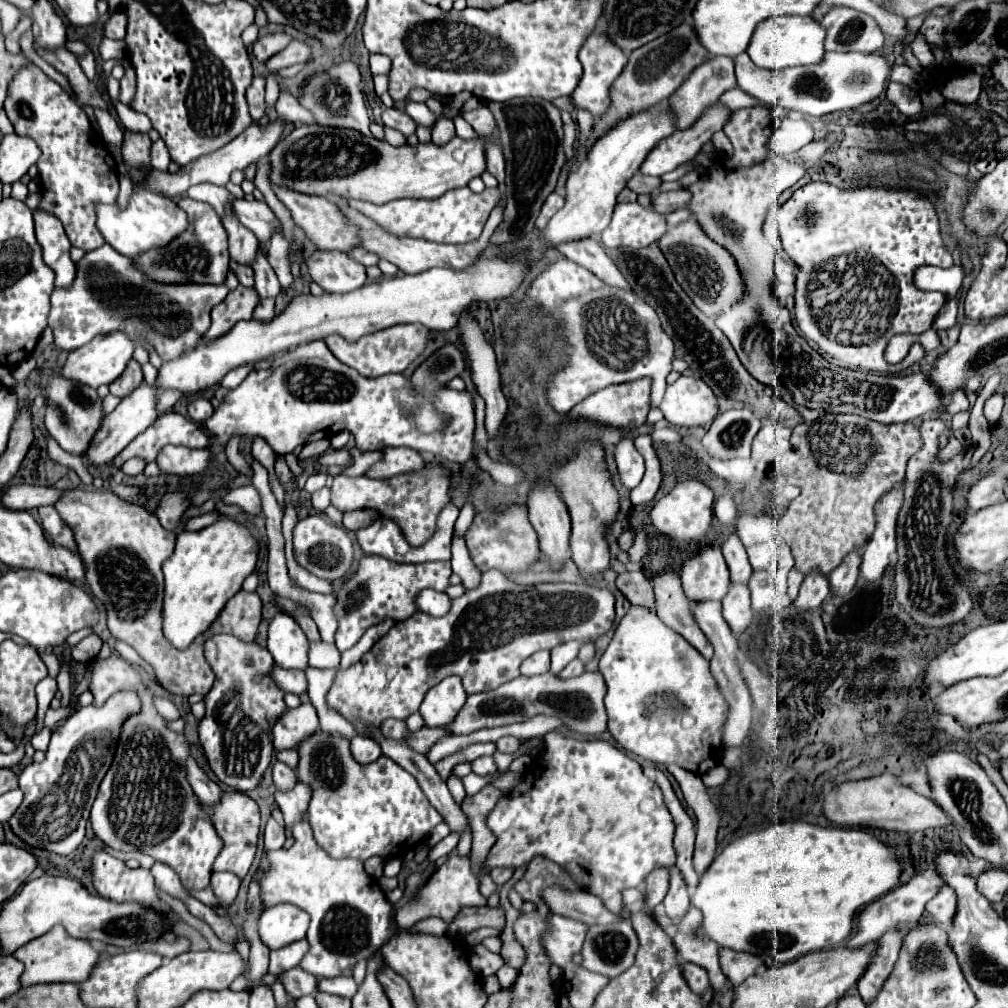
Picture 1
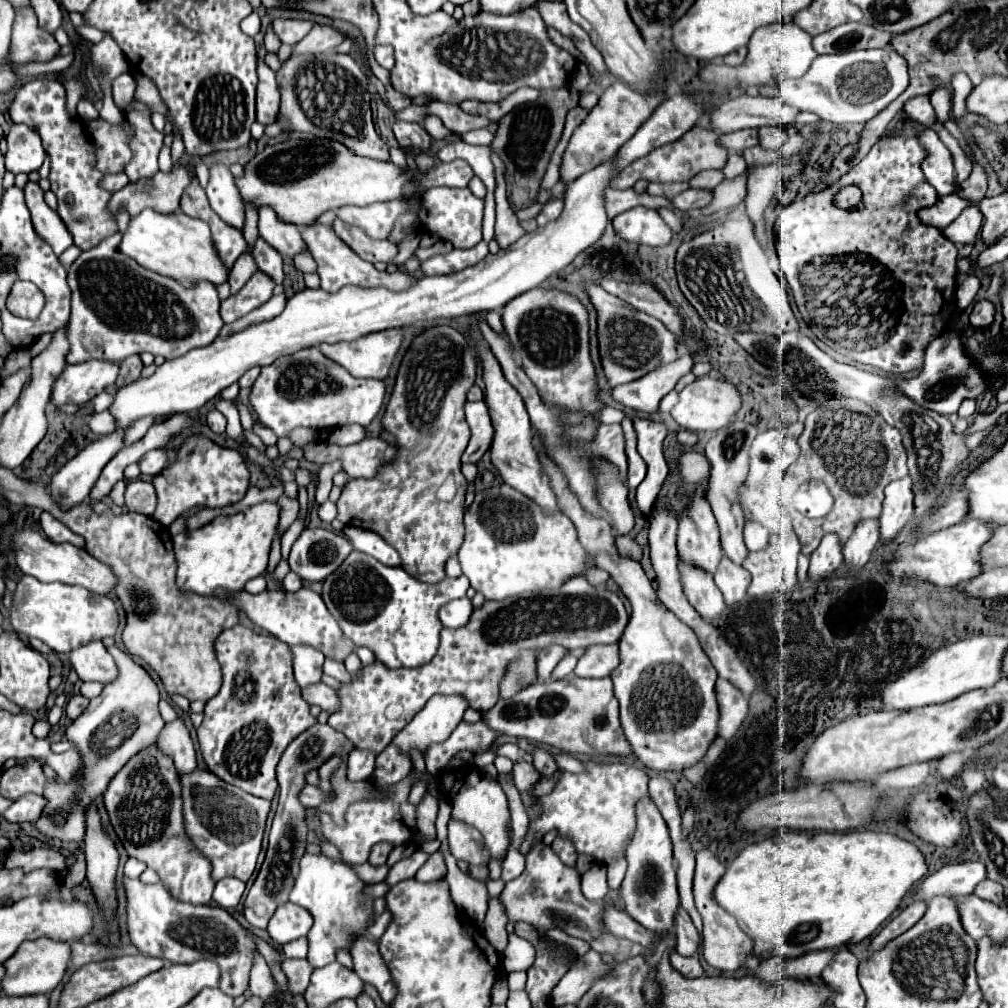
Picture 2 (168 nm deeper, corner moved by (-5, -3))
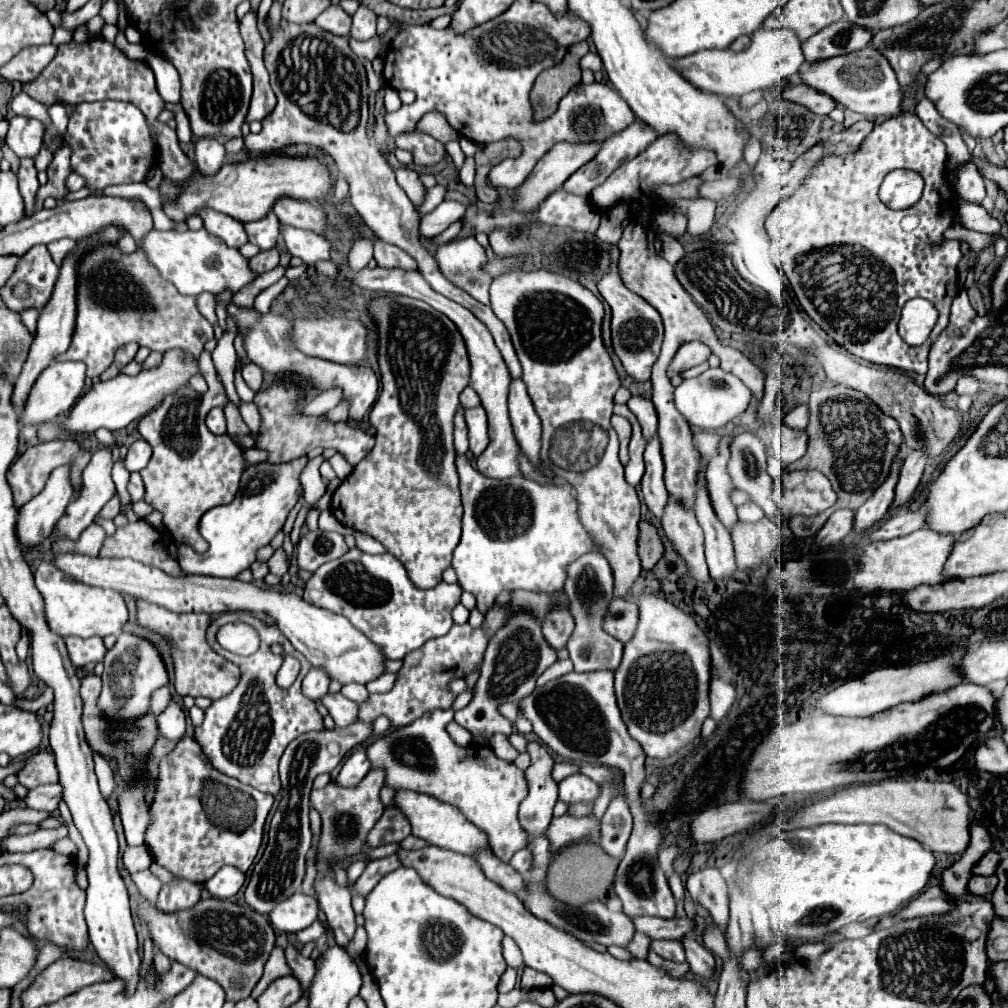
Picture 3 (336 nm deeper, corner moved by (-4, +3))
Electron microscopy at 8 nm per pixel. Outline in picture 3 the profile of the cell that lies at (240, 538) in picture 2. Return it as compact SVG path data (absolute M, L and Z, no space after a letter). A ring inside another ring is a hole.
M304 454L284 464L260 462L256 466L248 466L240 480L240 490L236 498L226 506L216 506L208 510L200 520L200 534L210 544L210 548L204 554L196 554L190 548L178 548L178 562L182 572L234 578L238 572L250 568L250 564L256 560L258 548L270 544L270 540L282 530L290 510L302 496L300 472L306 464L308 458Z

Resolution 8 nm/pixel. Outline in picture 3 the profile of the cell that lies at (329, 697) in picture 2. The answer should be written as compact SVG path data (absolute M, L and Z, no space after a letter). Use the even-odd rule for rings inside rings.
M326 694L322 698L322 704L328 708L330 716L334 718L336 726L344 728L348 724L356 722L356 712L358 712L358 704L344 698L342 694Z

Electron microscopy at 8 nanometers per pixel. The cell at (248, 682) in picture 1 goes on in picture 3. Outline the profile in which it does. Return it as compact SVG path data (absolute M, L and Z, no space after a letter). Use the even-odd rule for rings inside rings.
M222 614L222 616L214 618L212 624L208 626L206 640L212 646L212 650L216 650L220 656L224 656L226 660L234 662L240 668L242 678L240 678L240 684L228 696L210 704L202 726L198 726L194 732L194 738L218 772L224 772L226 776L232 776L232 778L240 780L242 784L260 788L260 792L276 796L280 792L278 760L280 760L284 748L294 738L302 736L304 732L324 730L322 716L318 714L316 704L312 700L308 700L300 690L300 682L308 674L310 664L308 664L308 660L304 660L304 656L300 652L292 652L290 640L280 632L280 628L276 624L266 624L260 618L250 616L250 614ZM236 620L246 622L258 630L262 644L256 654L238 656L238 654L232 654L218 646L218 642L216 642L218 628L226 622L236 622ZM272 644L280 644L284 648L284 654L298 658L302 664L302 670L300 670L296 682L286 690L278 688L276 680L274 680L284 658L272 654L272 650L270 650Z

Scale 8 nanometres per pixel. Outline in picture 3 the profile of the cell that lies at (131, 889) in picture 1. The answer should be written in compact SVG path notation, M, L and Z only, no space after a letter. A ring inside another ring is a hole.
M208 898L200 900L194 908L162 914L146 900L138 906L140 920L148 926L154 944L174 962L182 962L194 972L216 980L226 990L226 1000L240 1002L250 996L256 982L262 978L264 964L274 948L274 928L264 914L232 900Z

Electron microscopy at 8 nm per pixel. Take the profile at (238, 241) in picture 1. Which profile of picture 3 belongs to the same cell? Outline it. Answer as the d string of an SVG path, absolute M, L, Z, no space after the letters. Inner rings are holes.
M204 138L204 140L196 140L194 142L194 154L196 154L196 166L198 170L206 176L206 174L214 174L222 168L222 160L224 160L224 146L220 140L216 138Z

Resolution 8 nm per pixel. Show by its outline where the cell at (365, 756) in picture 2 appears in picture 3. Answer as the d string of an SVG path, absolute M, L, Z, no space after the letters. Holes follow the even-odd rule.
M354 752L342 764L338 776L334 778L334 784L346 786L346 788L348 786L356 786L356 784L360 784L364 774L368 774L368 770L370 770L370 762L368 762L366 754L364 752Z

